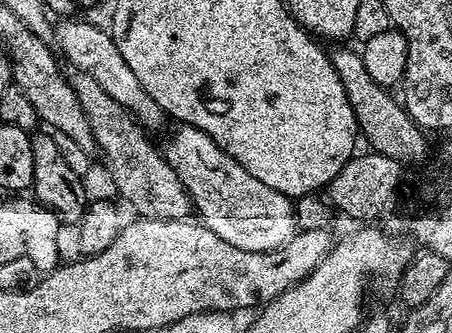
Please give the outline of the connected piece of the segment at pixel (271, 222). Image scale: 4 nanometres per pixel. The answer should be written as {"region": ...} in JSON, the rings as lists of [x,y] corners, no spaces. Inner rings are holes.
{"region":[[[176,123],[174,127],[175,133],[167,140],[165,155],[169,166],[177,170],[177,178],[187,187],[194,211],[206,228],[232,246],[254,252],[280,248],[295,237],[297,225],[292,197],[273,190],[273,186],[265,186],[265,182],[257,182],[257,178],[224,148],[217,146],[209,134],[188,124]]]}

